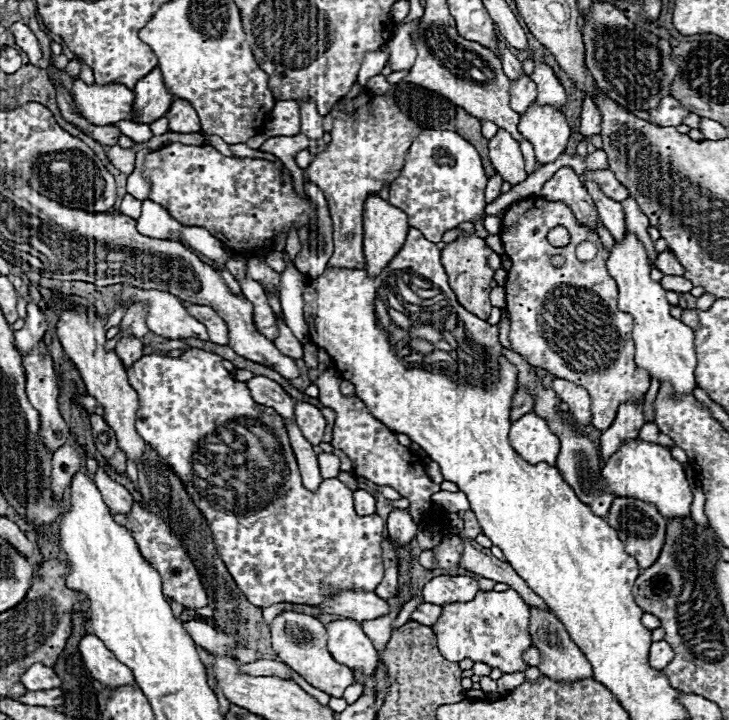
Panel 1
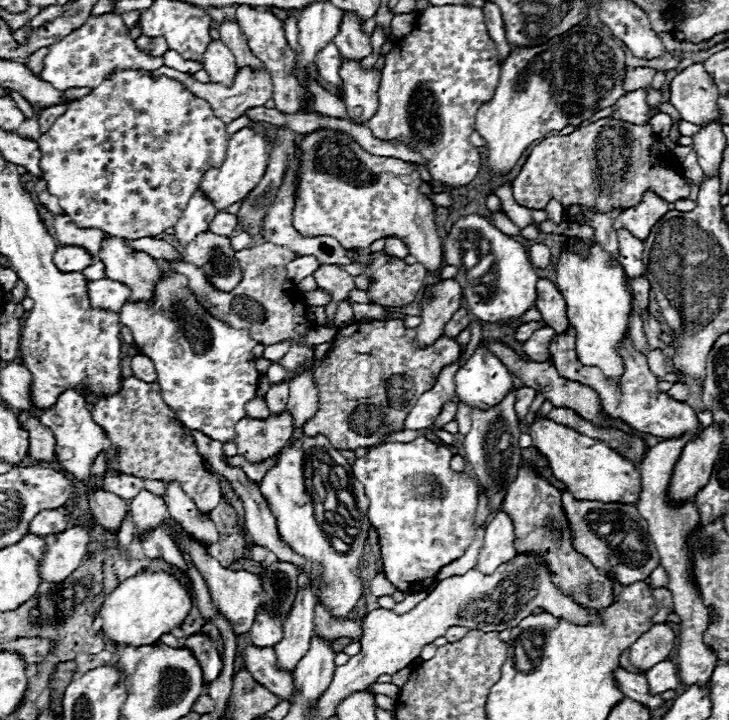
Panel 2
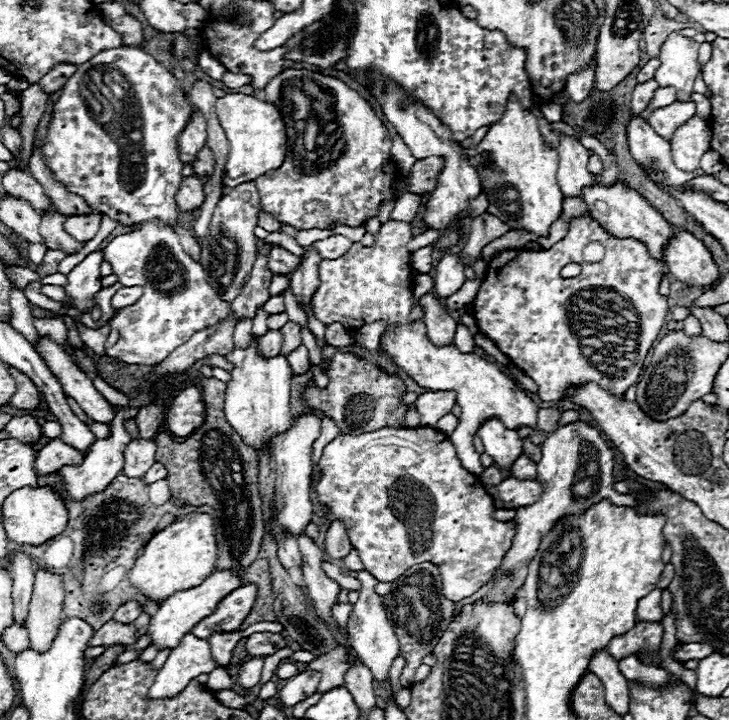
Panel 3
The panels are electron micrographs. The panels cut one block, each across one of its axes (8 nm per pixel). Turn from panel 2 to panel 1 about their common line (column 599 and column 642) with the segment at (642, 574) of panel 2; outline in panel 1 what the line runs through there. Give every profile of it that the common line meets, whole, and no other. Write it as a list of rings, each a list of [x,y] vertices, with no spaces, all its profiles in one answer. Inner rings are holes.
[[[616,498],[610,508],[610,526],[618,532],[620,540],[626,544],[626,552],[638,560],[640,568],[648,568],[660,556],[666,536],[666,518],[652,504],[634,498]]]

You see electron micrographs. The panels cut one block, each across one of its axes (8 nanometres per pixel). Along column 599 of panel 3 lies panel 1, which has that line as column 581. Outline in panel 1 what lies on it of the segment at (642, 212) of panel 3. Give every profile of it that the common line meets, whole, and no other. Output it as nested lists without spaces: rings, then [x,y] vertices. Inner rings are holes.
[[[564,166],[560,168],[542,188],[540,196],[544,200],[550,200],[550,202],[564,202],[572,208],[574,216],[584,224],[584,226],[590,226],[592,230],[596,228],[596,220],[598,220],[598,212],[594,208],[594,200],[590,198],[590,194],[586,192],[580,176]]]

